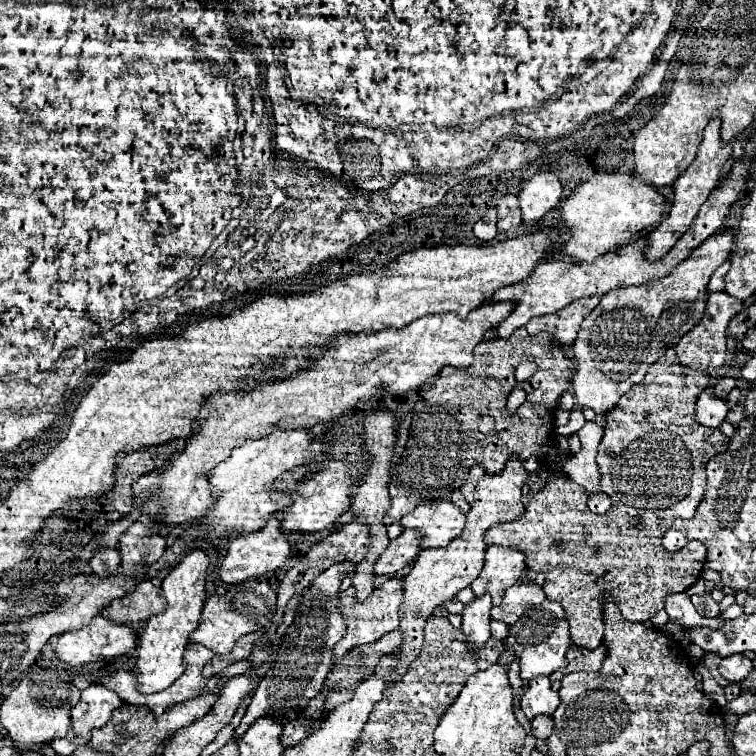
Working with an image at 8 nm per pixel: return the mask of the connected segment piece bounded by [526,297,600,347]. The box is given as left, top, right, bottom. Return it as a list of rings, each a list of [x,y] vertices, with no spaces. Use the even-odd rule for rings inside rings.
[[[586,297],[586,299],[580,299],[580,301],[570,303],[560,313],[534,317],[526,325],[526,331],[530,335],[548,333],[556,345],[568,347],[576,339],[576,333],[580,329],[580,323],[590,315],[590,311],[598,305],[598,301],[600,301],[600,297]]]

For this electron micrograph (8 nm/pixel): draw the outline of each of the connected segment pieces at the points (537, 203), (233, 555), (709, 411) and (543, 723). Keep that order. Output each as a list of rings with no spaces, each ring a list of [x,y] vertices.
[[[547,171],[534,175],[518,195],[524,223],[542,219],[560,203],[560,197],[562,185],[554,173]]]
[[[270,519],[266,527],[262,527],[260,531],[240,533],[230,541],[226,557],[220,565],[220,579],[224,583],[240,583],[246,579],[254,579],[254,577],[272,573],[288,559],[288,555],[290,555],[290,543],[280,529],[280,519]]]
[[[702,391],[702,395],[696,401],[696,421],[706,427],[720,427],[726,415],[728,405],[722,399],[710,395],[708,391]]]
[[[540,715],[532,719],[532,735],[538,739],[546,739],[554,731],[554,721],[548,715]]]

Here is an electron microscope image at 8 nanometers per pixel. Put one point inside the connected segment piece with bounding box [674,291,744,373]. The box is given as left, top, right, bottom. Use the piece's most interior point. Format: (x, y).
(702, 349)

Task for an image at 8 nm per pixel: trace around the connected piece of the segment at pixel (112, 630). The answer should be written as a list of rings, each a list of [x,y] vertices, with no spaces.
[[[98,615],[84,629],[62,633],[56,645],[56,655],[64,663],[80,667],[84,663],[124,655],[132,649],[134,641],[136,635],[128,625],[112,625]]]

